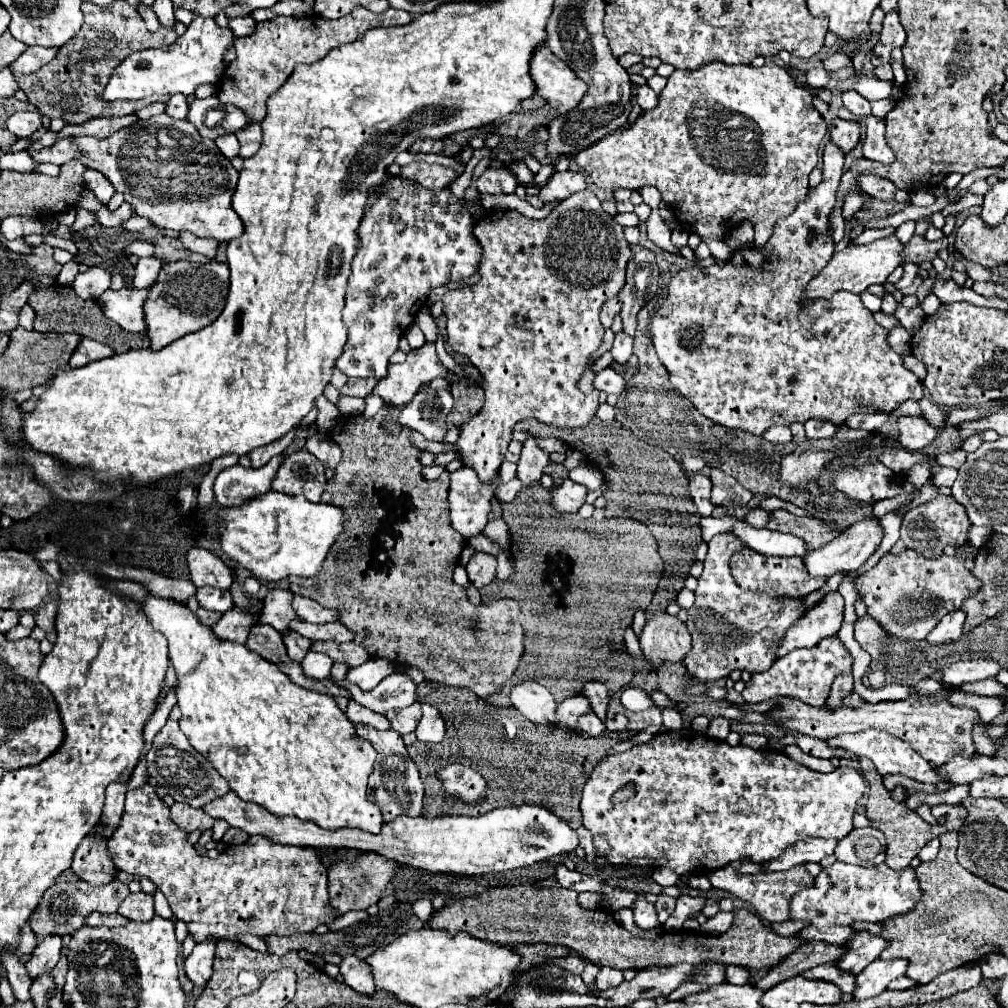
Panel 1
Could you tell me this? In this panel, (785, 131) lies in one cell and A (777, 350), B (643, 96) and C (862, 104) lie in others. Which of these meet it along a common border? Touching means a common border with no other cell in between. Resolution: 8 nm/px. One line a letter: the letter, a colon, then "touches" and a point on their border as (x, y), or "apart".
A: touches (777, 220)
B: touches (655, 106)
C: apart

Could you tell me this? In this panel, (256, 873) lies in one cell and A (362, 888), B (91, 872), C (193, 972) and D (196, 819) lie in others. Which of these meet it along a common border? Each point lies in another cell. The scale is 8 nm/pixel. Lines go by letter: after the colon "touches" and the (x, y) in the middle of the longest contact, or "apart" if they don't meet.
A: touches (328, 895)
B: touches (111, 856)
C: touches (206, 940)
D: touches (175, 824)

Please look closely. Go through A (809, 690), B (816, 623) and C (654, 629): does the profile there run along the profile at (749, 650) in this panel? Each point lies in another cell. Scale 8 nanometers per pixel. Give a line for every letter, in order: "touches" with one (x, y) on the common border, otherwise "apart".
A: touches (764, 670)
B: touches (785, 632)
C: touches (690, 641)

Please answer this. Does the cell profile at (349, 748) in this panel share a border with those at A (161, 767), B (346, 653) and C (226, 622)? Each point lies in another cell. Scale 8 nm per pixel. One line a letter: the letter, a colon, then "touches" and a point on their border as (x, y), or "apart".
A: touches (203, 755)
B: apart
C: touches (224, 640)

